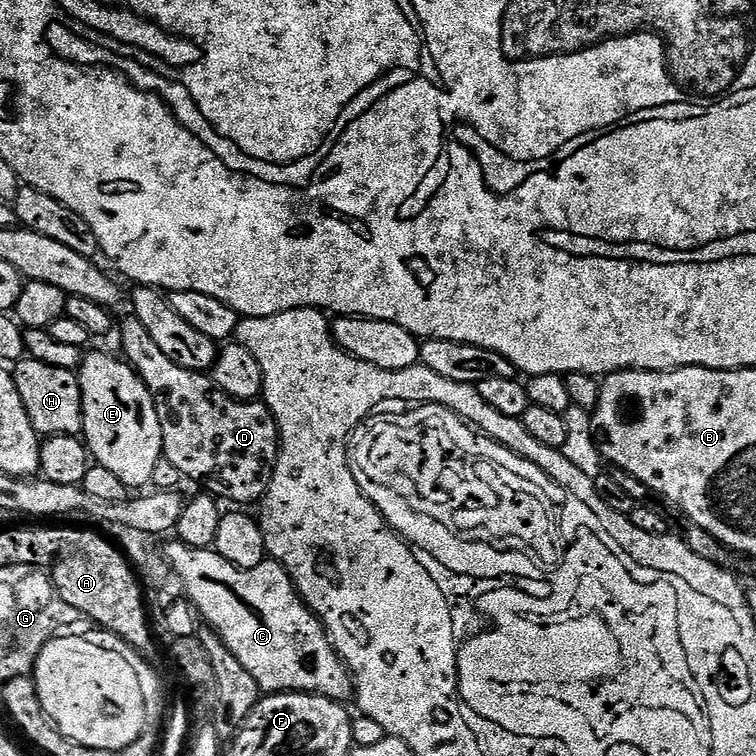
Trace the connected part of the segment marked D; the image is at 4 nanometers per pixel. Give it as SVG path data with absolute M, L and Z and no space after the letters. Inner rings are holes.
M128 314L120 328L120 348L123 359L139 374L154 398L158 422L162 426L163 459L178 466L181 477L188 479L189 476L194 483L204 487L201 489L207 490L221 501L233 500L236 503L233 505L236 506L255 505L263 501L264 491L270 486L276 459L280 456L280 427L276 425L268 405L259 399L235 400L215 384L211 375L178 366L178 362L171 360L162 346L158 346L158 342L150 338L146 326L142 326L135 314Z

